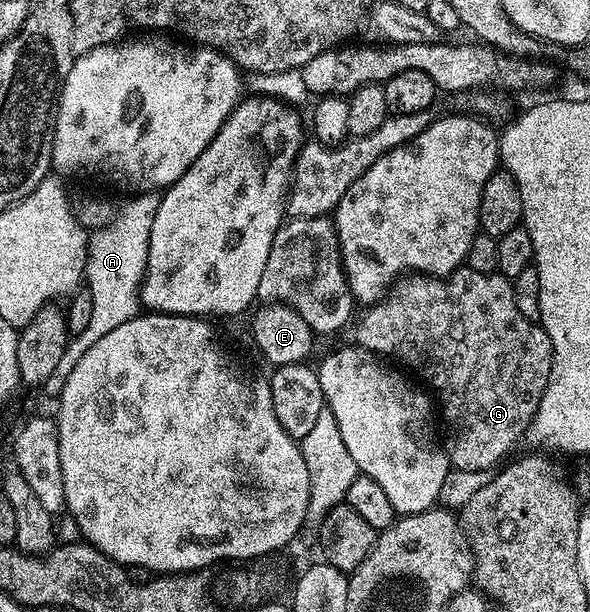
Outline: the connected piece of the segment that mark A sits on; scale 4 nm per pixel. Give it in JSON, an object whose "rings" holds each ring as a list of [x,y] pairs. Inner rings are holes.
{"rings":[[[146,191],[137,194],[133,199],[136,200],[126,204],[121,211],[119,208],[105,227],[95,228],[88,236],[84,283],[90,289],[94,317],[90,317],[90,322],[86,324],[86,329],[82,329],[82,333],[69,338],[66,353],[62,353],[58,369],[54,369],[54,377],[44,383],[43,394],[59,397],[70,369],[78,365],[86,349],[106,337],[106,333],[118,329],[118,325],[126,325],[126,321],[141,314],[140,282],[144,279],[146,261],[150,253],[150,228],[154,226],[154,213],[158,213],[160,195],[154,191]]]}

